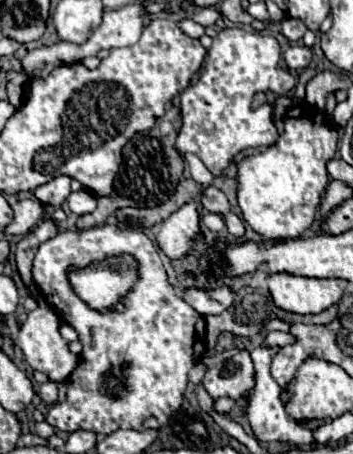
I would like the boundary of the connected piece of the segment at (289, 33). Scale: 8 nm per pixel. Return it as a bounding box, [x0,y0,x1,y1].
[281,17,307,43]

